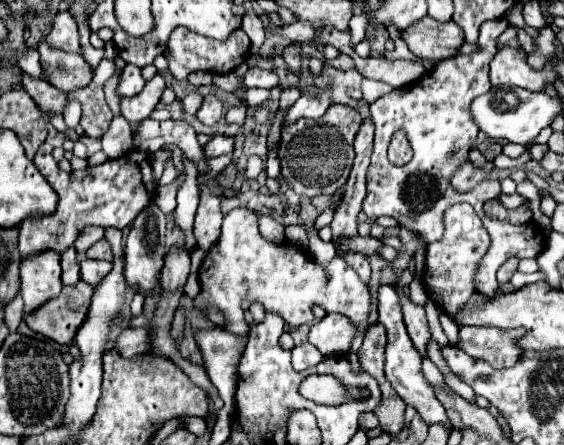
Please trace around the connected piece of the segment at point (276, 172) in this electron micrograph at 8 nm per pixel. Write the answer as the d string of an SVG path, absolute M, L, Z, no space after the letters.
M274 150L268 154L265 166L265 171L268 177L279 178L281 176L280 161L278 158L277 150Z

